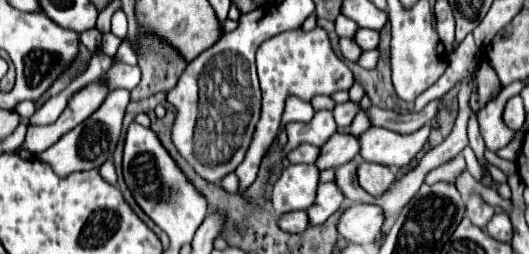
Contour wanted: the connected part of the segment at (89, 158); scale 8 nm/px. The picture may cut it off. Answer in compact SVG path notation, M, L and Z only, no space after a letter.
M113 90L113 92L109 92L97 112L93 112L83 124L79 124L77 128L73 128L71 132L67 132L51 148L47 148L45 152L41 152L37 156L37 160L49 164L51 170L57 176L69 176L73 172L99 168L105 160L109 160L113 156L113 150L115 150L119 134L121 134L121 122L123 122L125 106L129 104L129 96L131 96L129 90Z

